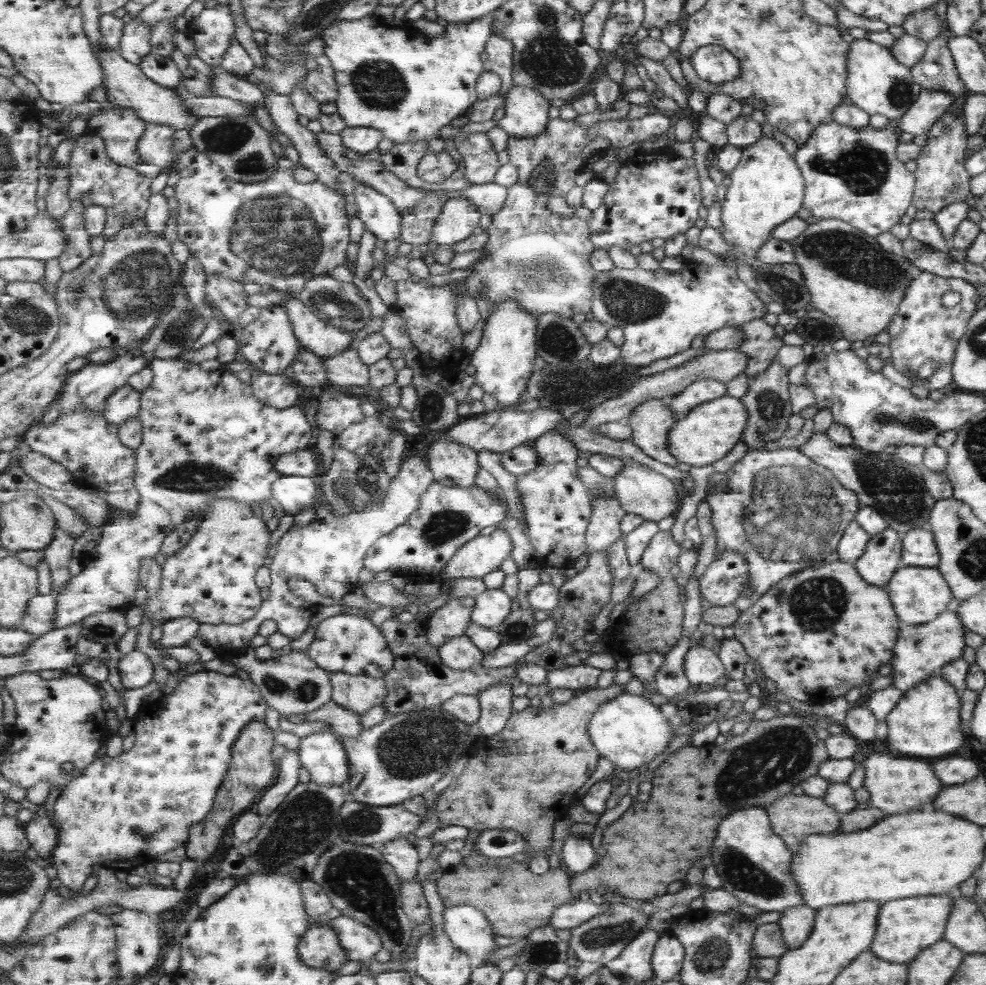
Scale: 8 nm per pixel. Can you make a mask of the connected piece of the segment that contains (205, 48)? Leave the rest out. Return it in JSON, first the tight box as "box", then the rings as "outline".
{"box":[189,4,236,67],"outline":[[[229,4],[204,8],[189,28],[194,52],[211,67],[220,67],[236,30],[236,20]]]}

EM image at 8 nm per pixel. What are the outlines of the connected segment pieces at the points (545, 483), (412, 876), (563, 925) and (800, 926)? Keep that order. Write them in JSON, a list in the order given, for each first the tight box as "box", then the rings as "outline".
[{"box":[519,430,595,568],"outline":[[[551,430],[536,439],[534,444],[538,467],[526,475],[520,475],[519,492],[522,492],[526,525],[535,546],[535,562],[538,568],[547,566],[571,568],[581,554],[587,553],[586,534],[590,526],[595,496],[580,477],[577,458],[579,449],[564,434],[564,430]]]},{"box":[377,838,421,882],"outline":[[[394,838],[377,845],[377,848],[383,853],[386,862],[395,867],[400,880],[417,882],[417,870],[419,870],[421,860],[414,843],[404,838]]]},{"box":[550,897,610,930],"outline":[[[583,897],[576,903],[562,904],[554,909],[550,924],[555,928],[571,930],[605,913],[608,908],[610,908],[610,903],[595,904],[589,898]]]},{"box":[776,905,815,949],"outline":[[[807,905],[784,908],[781,917],[776,921],[781,931],[781,939],[789,949],[799,948],[807,940],[814,923],[815,910]]]}]

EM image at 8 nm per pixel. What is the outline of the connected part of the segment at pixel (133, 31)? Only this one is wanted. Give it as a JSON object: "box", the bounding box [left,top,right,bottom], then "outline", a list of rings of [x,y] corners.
{"box":[119,17,152,65],"outline":[[[134,17],[124,28],[124,35],[120,42],[119,52],[132,64],[141,65],[141,62],[152,52],[152,30],[146,22]]]}

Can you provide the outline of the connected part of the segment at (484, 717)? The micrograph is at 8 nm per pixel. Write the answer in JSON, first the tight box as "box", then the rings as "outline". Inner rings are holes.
{"box":[478,684,513,736],"outline":[[[496,684],[481,692],[478,726],[484,736],[497,736],[507,724],[513,711],[513,686]]]}

